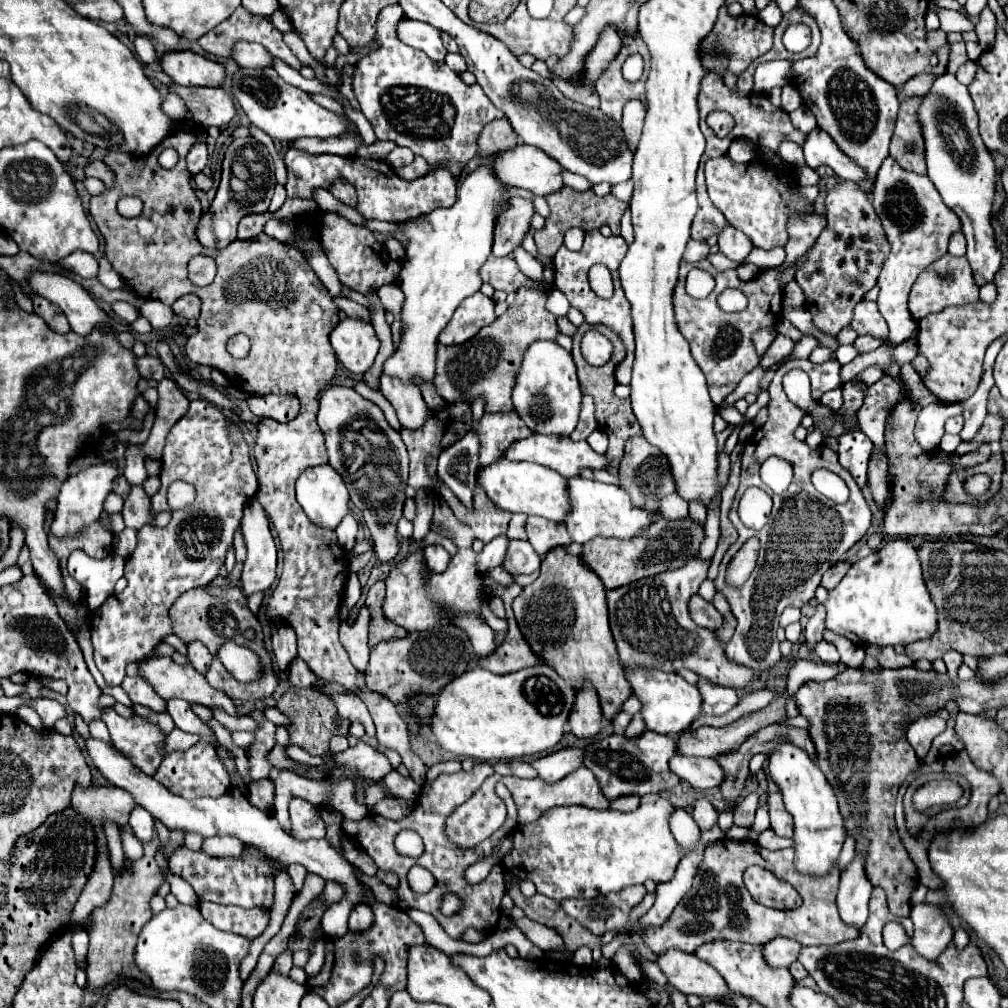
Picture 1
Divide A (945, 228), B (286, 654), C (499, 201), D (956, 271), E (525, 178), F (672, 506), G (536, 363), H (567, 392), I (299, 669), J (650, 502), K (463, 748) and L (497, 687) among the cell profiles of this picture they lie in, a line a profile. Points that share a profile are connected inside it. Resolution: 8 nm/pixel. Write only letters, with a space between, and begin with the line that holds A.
A
B
C
D
E
F
G H
I
J
K L

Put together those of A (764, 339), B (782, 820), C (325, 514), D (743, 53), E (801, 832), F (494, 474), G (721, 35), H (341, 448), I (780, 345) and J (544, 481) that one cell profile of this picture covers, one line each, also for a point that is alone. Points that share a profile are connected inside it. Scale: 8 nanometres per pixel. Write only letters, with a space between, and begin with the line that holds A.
A
B
C
D G
E
F J
H
I

